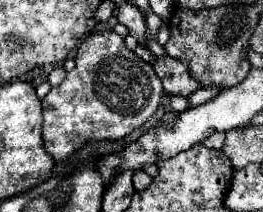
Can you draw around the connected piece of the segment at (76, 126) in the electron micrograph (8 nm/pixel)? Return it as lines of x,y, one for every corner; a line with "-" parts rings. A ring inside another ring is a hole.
96,30
84,38
74,60
76,68
66,74
60,86
52,86
42,100
42,138
54,160
68,158
88,140
118,140
138,130
150,120
164,96
154,68
128,50
124,38
112,30

